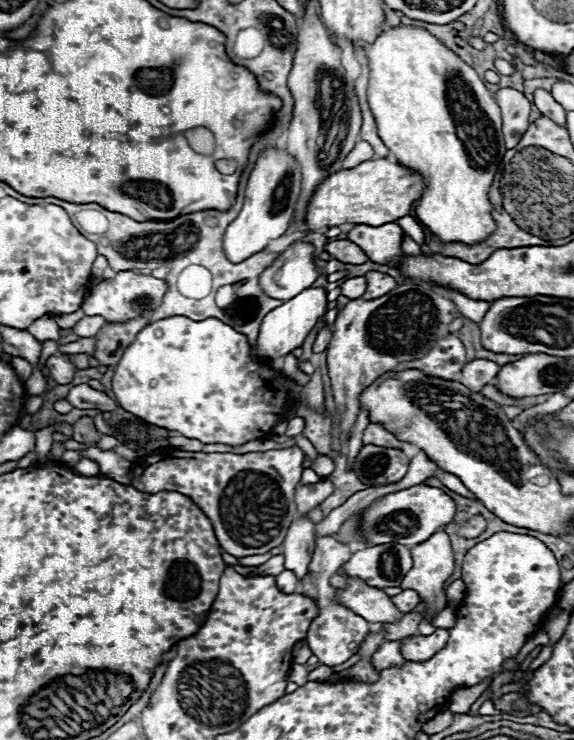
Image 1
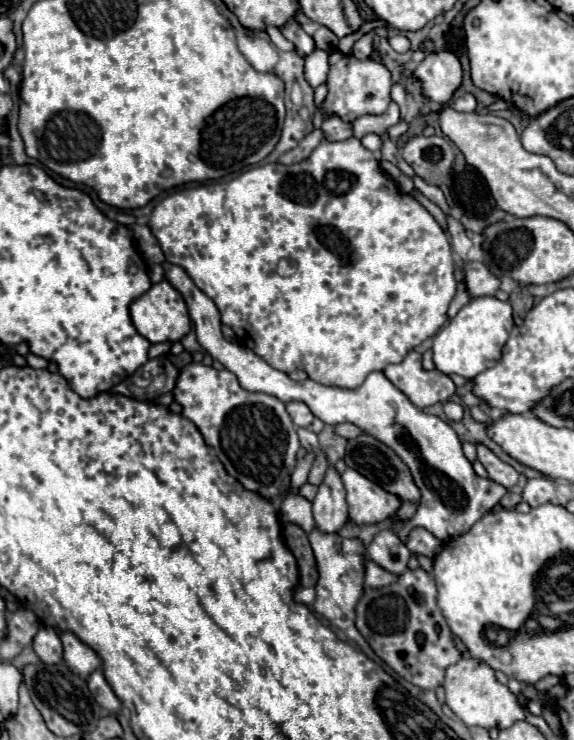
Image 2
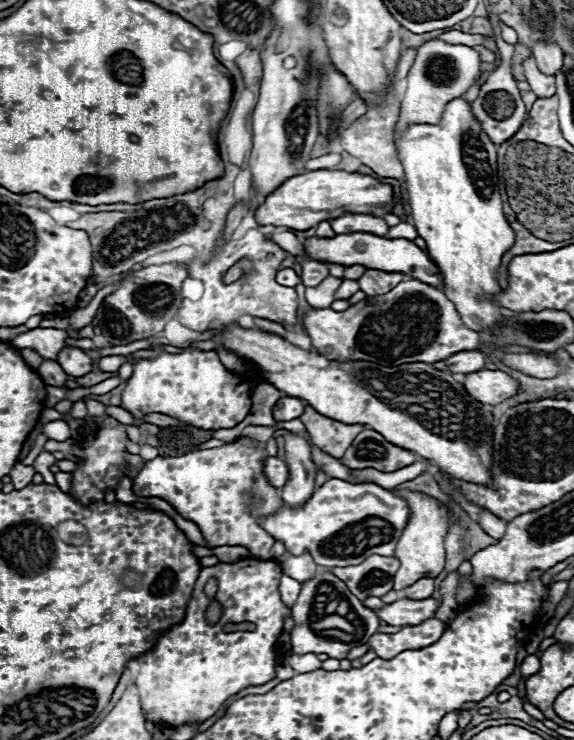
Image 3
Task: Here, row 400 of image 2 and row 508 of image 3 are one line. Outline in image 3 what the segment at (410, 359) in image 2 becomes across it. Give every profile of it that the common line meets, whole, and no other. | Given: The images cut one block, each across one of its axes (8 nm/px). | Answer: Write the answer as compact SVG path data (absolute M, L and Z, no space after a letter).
M394 490L398 496L404 496L412 508L412 516L404 528L404 534L396 546L396 558L400 560L400 572L394 576L394 590L402 590L408 584L420 578L436 578L444 568L444 536L448 532L450 514L444 506L440 506L434 498L428 498L420 492Z

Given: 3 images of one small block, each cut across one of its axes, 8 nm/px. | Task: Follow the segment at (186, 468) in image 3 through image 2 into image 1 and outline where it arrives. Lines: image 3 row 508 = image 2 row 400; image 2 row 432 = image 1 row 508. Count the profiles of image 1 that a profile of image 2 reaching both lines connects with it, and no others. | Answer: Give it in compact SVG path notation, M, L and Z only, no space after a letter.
M174 448L142 456L132 468L132 486L142 492L180 492L192 498L212 520L224 552L244 558L280 546L296 518L294 492L302 476L304 452L300 448L266 452L182 452Z

